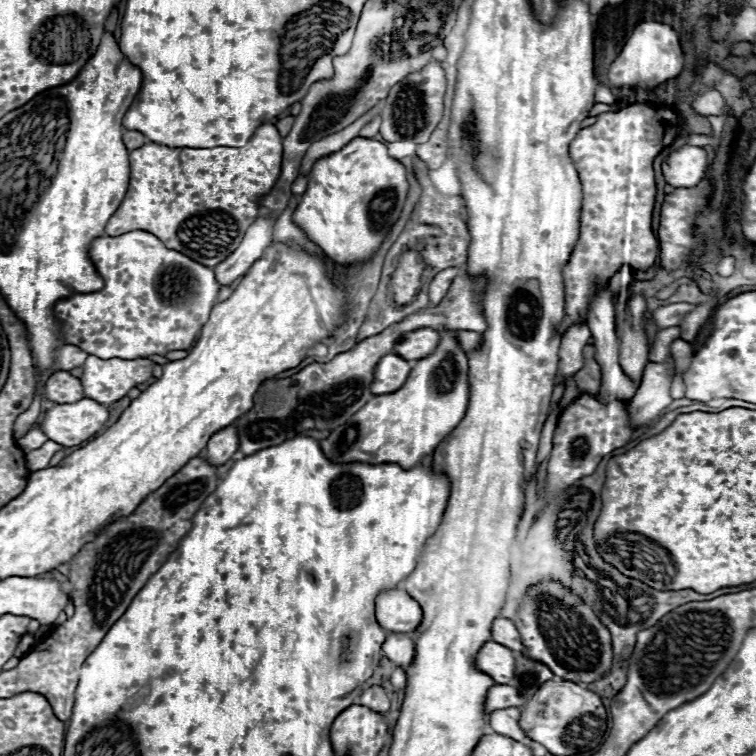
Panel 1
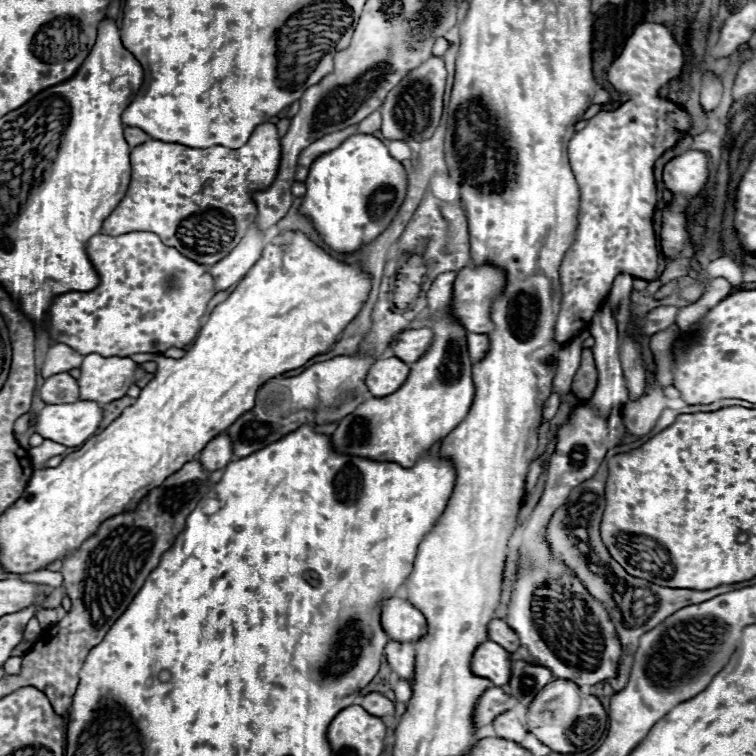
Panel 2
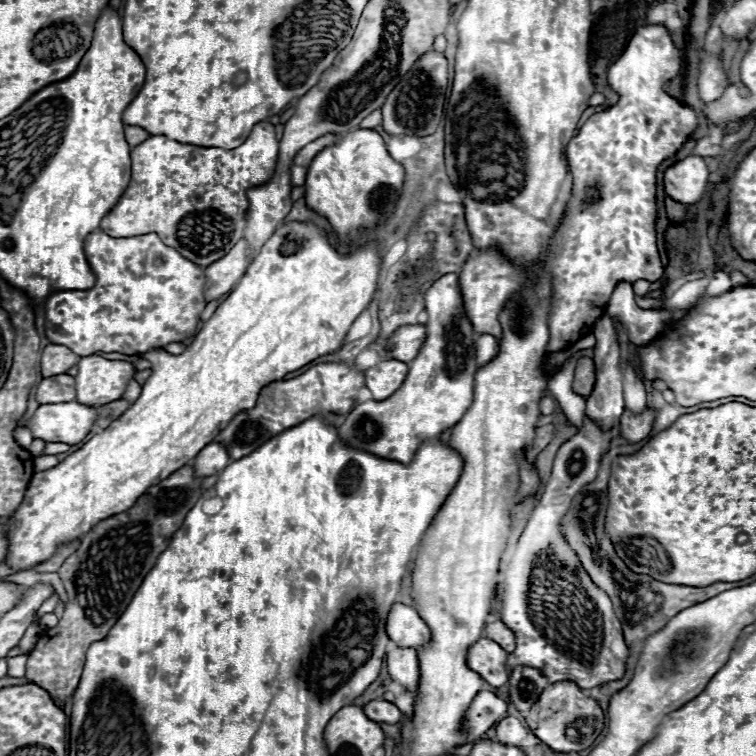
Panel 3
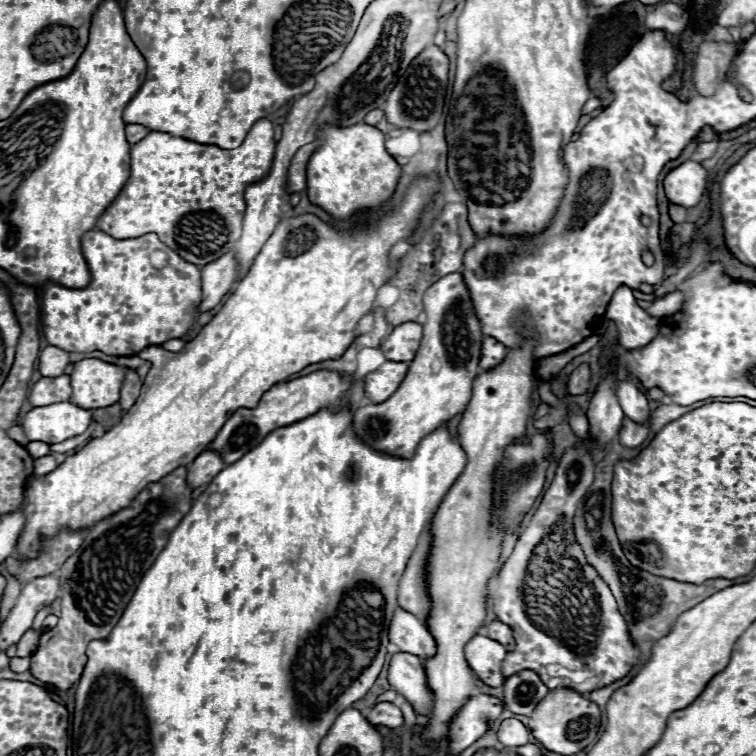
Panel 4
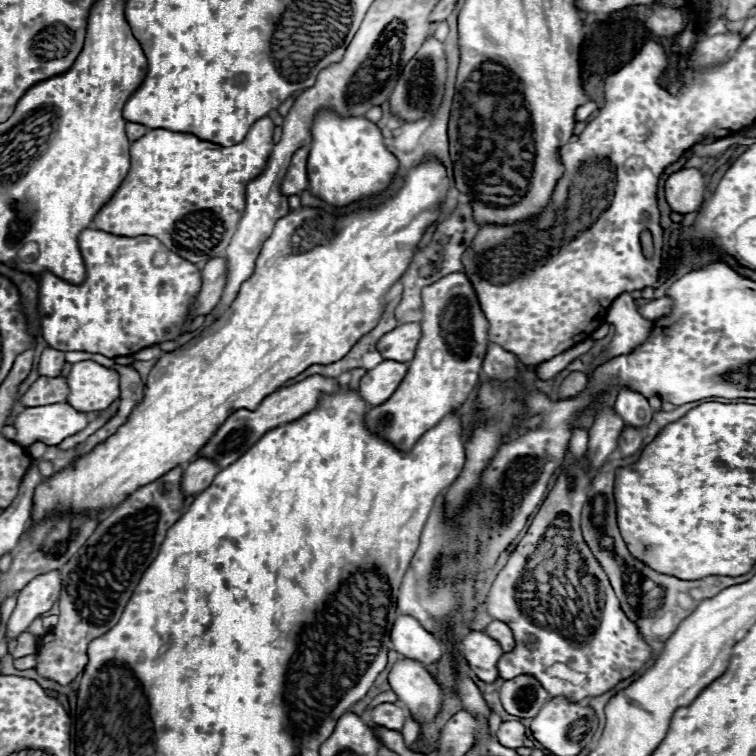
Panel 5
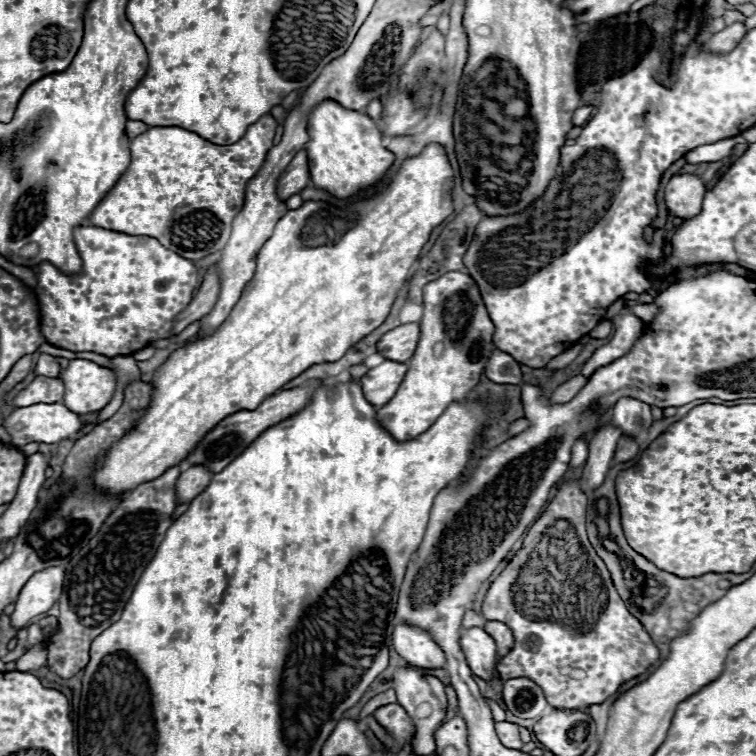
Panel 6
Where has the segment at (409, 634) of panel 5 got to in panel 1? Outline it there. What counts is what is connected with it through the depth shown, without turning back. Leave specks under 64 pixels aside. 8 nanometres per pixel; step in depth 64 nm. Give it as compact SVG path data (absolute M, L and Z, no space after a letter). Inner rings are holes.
M402 588L384 590L376 598L376 618L386 632L414 632L422 620L422 608Z

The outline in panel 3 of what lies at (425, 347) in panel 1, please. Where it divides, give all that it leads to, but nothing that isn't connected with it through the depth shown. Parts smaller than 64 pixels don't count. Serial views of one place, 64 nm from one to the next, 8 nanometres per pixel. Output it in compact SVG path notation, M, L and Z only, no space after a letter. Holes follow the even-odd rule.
M402 326L398 328L386 346L386 352L390 350L390 358L400 362L412 362L422 344L426 340L426 326Z

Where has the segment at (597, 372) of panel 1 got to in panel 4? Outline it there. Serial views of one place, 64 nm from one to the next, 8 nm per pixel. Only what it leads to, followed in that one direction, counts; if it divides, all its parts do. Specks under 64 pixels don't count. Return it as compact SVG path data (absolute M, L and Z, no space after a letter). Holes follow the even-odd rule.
M580 364L570 376L568 376L568 392L570 394L586 394L592 386L592 372L588 364Z

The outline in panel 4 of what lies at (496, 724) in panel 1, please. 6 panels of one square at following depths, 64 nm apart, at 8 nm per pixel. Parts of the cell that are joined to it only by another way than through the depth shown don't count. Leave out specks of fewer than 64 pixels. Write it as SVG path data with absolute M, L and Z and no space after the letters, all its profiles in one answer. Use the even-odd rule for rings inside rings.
M508 718L500 724L498 728L498 740L506 746L506 748L516 748L516 746L524 746L528 742L528 728L516 720L516 718Z

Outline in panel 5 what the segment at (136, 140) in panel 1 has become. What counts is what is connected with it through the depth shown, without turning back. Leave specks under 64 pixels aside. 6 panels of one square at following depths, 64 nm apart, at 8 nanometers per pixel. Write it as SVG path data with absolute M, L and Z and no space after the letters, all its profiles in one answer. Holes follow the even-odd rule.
M128 122L128 124L126 124L126 134L128 134L128 140L130 140L130 142L142 138L146 132L148 132L148 128L142 126L142 124L136 124L136 122Z

